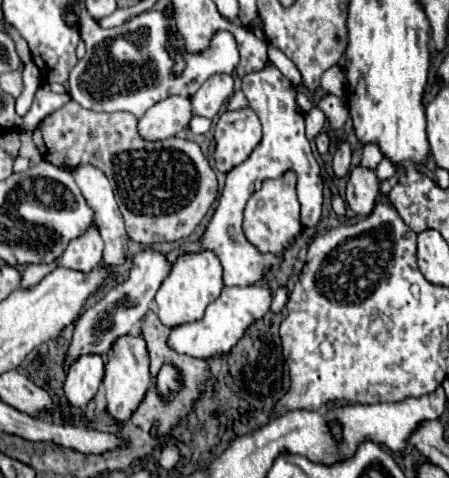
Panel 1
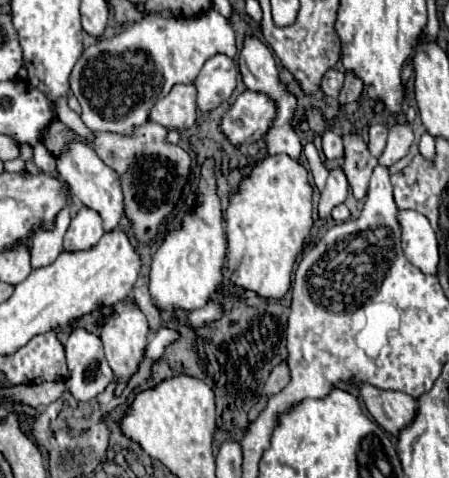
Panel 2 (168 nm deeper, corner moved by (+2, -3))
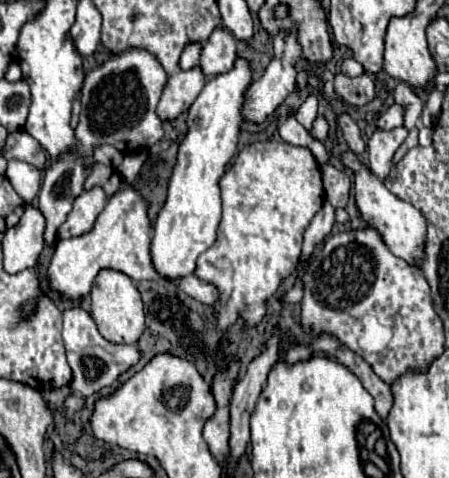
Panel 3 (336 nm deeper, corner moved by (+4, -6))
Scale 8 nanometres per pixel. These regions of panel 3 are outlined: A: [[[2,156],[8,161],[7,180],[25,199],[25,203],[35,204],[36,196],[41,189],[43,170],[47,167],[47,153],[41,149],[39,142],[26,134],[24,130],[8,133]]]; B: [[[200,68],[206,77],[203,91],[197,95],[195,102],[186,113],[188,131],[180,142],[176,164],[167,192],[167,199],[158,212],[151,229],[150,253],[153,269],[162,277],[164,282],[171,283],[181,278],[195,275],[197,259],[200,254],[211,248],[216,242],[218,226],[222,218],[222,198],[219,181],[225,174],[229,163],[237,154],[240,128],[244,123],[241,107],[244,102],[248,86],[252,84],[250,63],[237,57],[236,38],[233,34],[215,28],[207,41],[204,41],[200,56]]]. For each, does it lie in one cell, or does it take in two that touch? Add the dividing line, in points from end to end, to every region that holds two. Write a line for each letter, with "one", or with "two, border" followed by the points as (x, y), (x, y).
A: two, border (7, 160), (15, 158), (28, 161), (42, 171)
B: two, border (237, 57), (229, 71), (206, 79)

